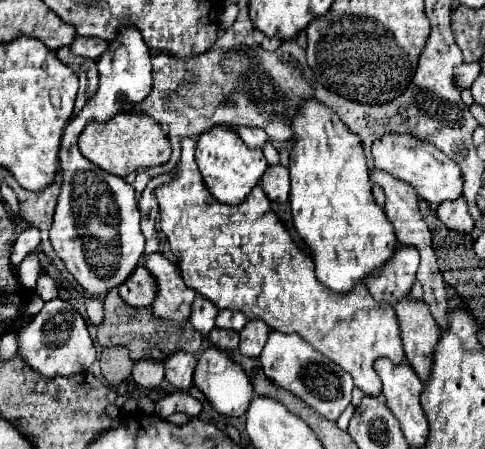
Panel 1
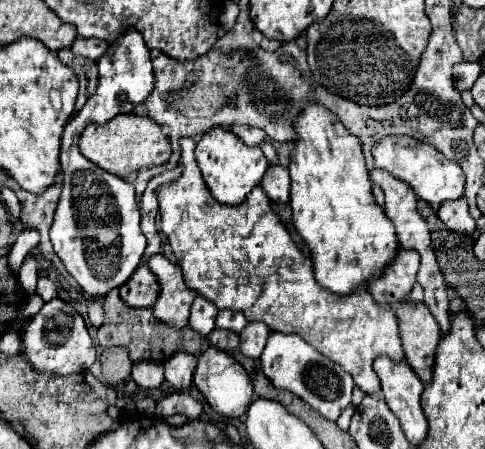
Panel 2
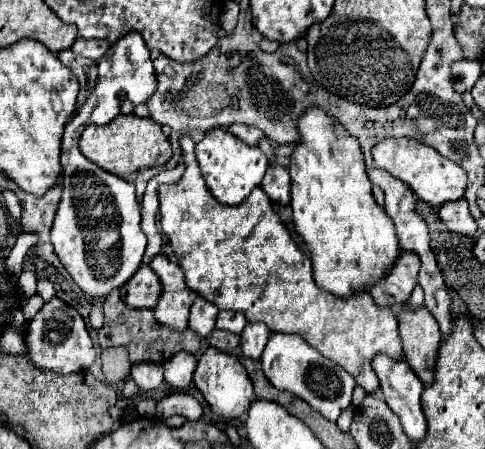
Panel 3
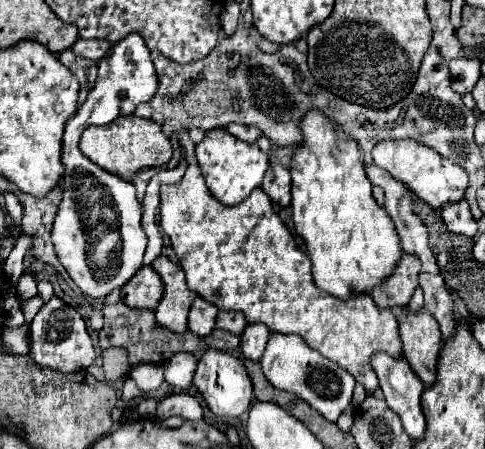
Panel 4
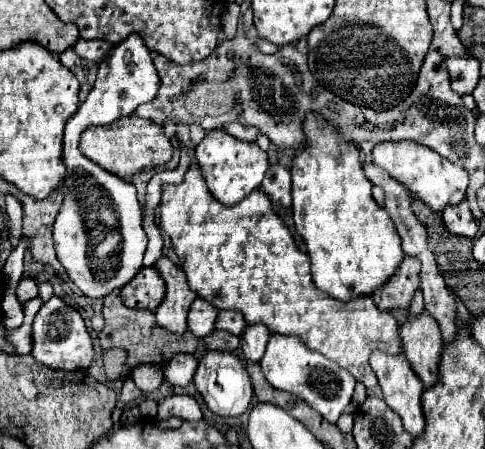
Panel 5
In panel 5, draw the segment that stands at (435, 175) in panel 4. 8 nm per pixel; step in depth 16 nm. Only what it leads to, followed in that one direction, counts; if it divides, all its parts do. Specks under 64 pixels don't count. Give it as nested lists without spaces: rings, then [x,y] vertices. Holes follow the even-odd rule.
[[[384,142],[372,150],[372,160],[376,166],[384,168],[394,180],[406,186],[412,196],[430,206],[434,212],[442,212],[446,206],[460,204],[464,200],[468,188],[468,172],[462,166],[444,160],[430,148],[412,142]]]

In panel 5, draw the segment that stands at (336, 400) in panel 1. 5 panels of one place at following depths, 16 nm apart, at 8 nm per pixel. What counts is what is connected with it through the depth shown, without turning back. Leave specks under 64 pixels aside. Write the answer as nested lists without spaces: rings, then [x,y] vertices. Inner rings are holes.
[[[272,334],[260,362],[264,378],[278,390],[286,390],[302,398],[310,408],[320,412],[328,422],[336,422],[340,412],[350,404],[352,390],[354,390],[354,376],[340,368],[336,362],[324,358],[320,352],[312,352],[296,340],[296,336],[276,336]]]

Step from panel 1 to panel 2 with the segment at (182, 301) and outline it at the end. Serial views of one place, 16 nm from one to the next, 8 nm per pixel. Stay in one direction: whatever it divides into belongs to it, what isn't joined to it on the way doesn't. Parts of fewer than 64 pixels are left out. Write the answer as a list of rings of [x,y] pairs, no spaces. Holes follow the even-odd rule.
[[[162,254],[152,256],[146,264],[148,268],[152,268],[160,282],[160,296],[152,308],[154,316],[158,320],[164,320],[166,324],[172,324],[174,328],[184,328],[188,324],[188,314],[196,292],[192,292],[184,284],[180,266],[172,264]]]

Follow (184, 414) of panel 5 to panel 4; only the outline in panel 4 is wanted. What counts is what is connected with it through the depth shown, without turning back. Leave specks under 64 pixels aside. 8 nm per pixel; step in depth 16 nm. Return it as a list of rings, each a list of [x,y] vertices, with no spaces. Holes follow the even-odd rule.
[[[172,394],[158,402],[158,420],[166,420],[170,416],[180,416],[184,420],[200,420],[202,408],[194,396],[188,394]]]

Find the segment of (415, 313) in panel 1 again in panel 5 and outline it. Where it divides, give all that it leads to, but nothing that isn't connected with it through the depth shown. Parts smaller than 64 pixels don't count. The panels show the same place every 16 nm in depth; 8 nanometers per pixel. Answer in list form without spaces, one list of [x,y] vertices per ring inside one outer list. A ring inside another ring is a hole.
[[[422,312],[418,318],[410,318],[408,324],[400,326],[400,336],[406,358],[412,370],[424,382],[424,388],[434,386],[438,382],[438,364],[444,348],[436,320]]]

